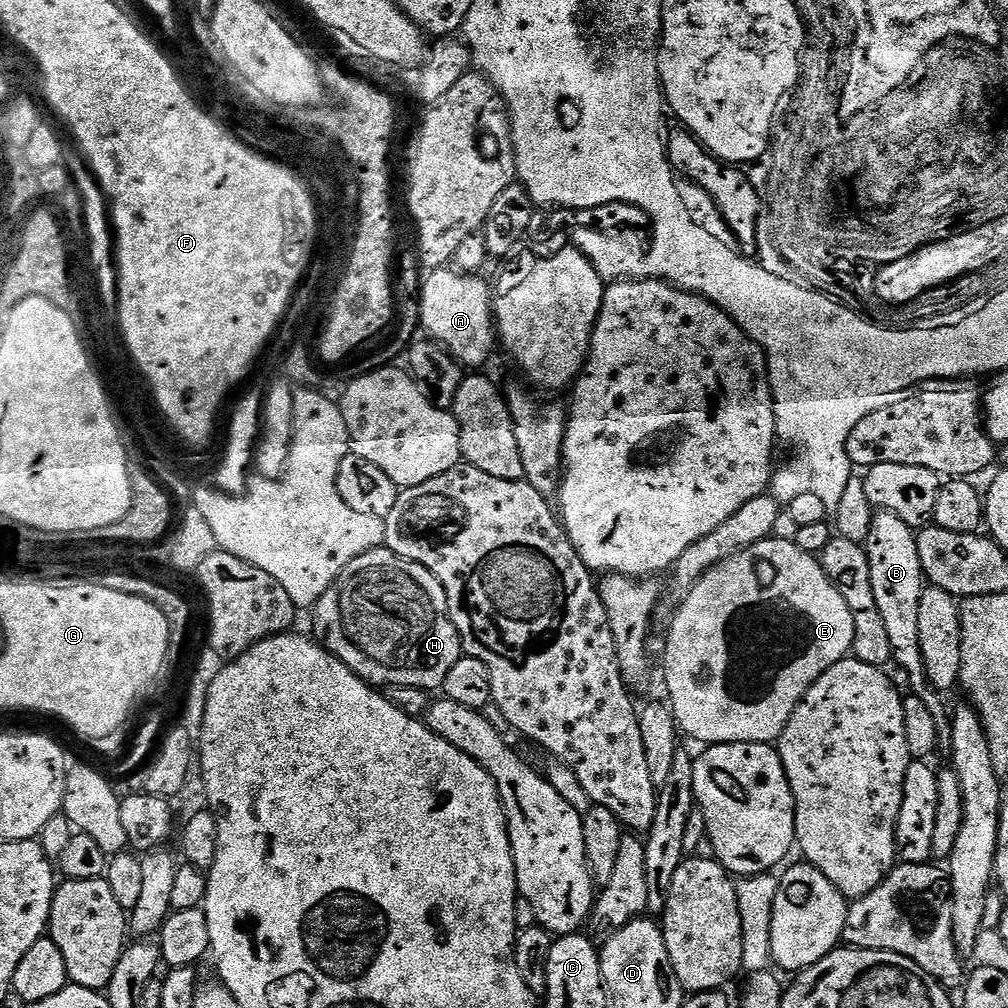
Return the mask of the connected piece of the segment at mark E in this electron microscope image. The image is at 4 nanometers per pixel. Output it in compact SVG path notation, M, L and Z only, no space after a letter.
M769 538L750 546L737 556L731 556L717 568L712 568L693 586L690 594L683 597L680 609L668 632L668 642L664 646L664 684L668 687L667 703L681 733L701 740L701 745L714 744L771 744L775 745L780 735L786 730L794 710L802 703L804 696L822 674L829 672L835 664L849 659L854 642L854 614L850 614L850 606L846 606L846 598L838 594L838 590L824 573L824 567L811 552L804 552L792 540Z

